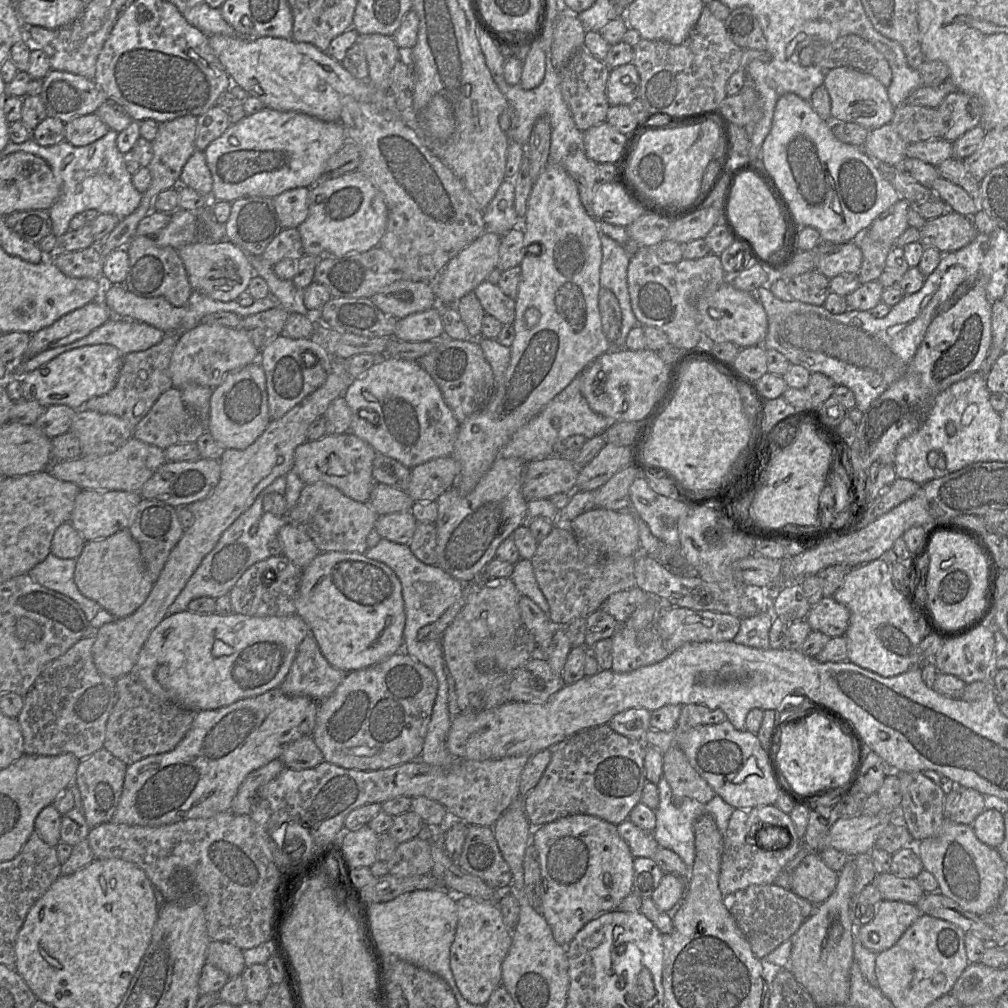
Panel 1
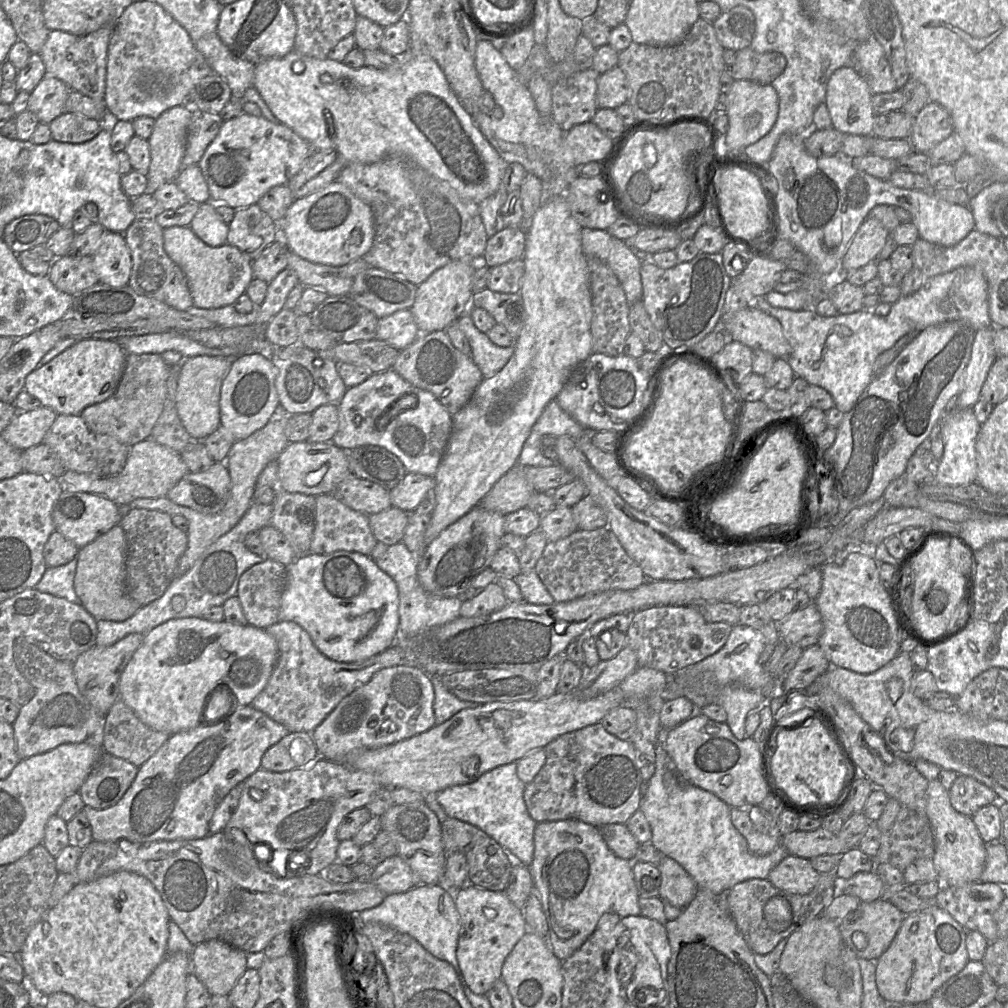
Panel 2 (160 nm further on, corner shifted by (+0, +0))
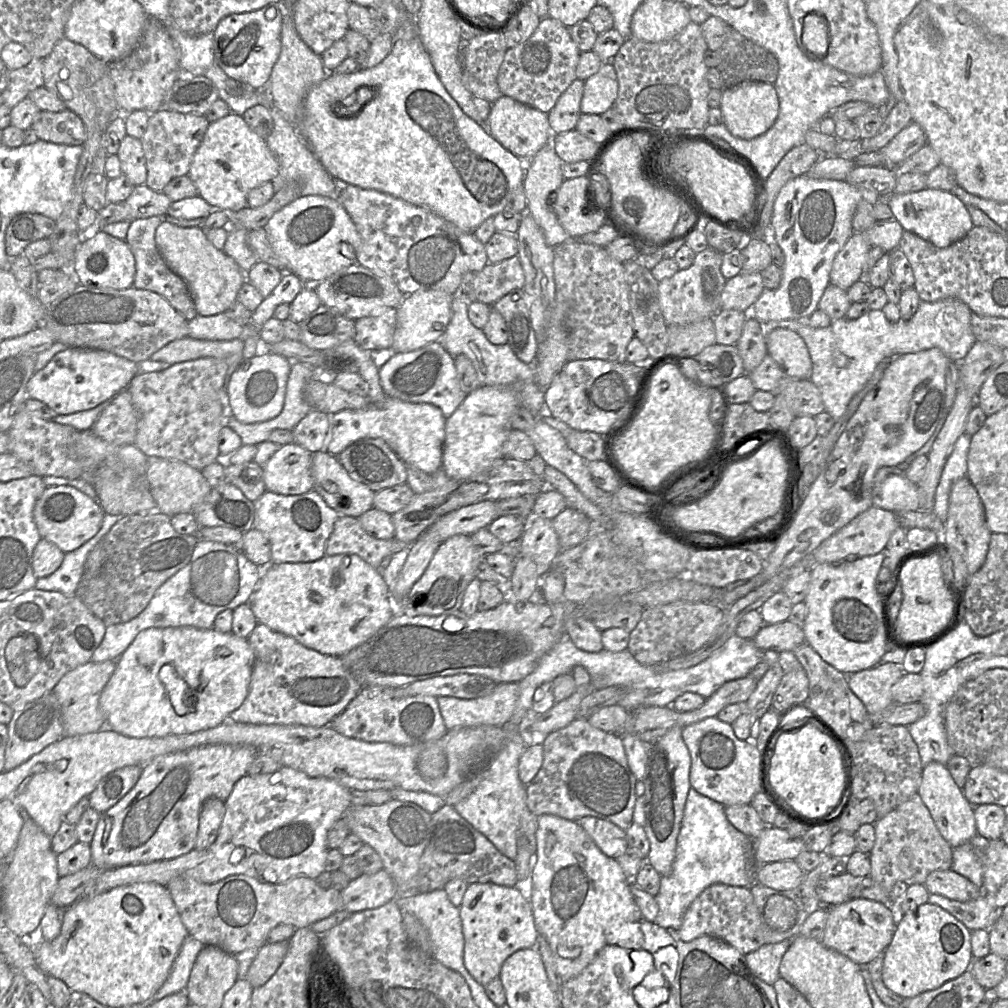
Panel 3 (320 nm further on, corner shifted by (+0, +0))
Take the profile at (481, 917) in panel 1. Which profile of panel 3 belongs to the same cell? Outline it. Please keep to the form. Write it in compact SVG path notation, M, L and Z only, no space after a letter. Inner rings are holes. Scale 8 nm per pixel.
M489 882L470 883L459 906L459 914L464 936L464 966L483 986L499 976L504 961L514 952L524 948L536 948L539 933L524 889Z

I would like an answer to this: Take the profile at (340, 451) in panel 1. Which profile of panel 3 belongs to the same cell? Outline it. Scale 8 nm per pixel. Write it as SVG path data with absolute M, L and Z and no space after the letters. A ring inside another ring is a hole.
M296 443L285 444L262 466L266 491L298 495L314 488L312 453Z

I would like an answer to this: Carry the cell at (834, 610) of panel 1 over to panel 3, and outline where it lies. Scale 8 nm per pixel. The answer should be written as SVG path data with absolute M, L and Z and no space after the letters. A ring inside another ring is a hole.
M788 620L776 624L763 624L753 638L754 645L761 650L792 651L805 643L802 626Z

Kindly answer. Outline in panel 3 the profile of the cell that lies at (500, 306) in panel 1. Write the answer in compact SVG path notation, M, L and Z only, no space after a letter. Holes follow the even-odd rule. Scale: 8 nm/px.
M524 287L512 290L492 304L491 308L497 310L506 322L508 344L512 351L524 363L533 364L538 344Z

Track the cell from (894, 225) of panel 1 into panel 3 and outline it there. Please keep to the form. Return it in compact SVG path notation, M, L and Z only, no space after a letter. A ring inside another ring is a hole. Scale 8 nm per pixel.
M854 232L833 260L830 271L830 284L847 290L856 281L862 279L863 266L868 259L871 248L863 233Z

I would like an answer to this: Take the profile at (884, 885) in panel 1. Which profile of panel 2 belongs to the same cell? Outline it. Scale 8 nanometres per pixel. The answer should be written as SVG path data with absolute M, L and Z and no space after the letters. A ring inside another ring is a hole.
M873 870L858 872L849 879L835 880L834 896L849 894L858 897L862 902L878 900L887 895L887 886Z

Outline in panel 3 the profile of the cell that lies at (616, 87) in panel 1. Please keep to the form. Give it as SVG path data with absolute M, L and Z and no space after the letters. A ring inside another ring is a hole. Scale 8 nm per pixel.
M605 62L599 71L585 81L580 104L582 114L601 115L612 106L618 96L618 78L612 62Z

